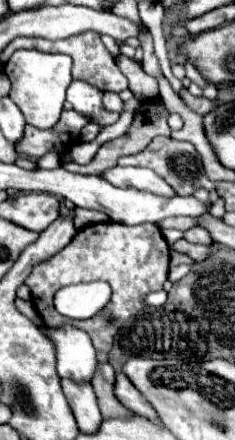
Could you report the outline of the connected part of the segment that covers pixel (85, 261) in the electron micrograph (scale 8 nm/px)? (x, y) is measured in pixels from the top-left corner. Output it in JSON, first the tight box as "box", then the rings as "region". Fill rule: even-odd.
{"box":[25,221,169,353],"region":[[[109,221],[109,223],[83,227],[73,237],[73,241],[65,249],[61,249],[61,253],[37,263],[31,269],[29,277],[25,279],[25,285],[31,289],[33,305],[45,325],[59,327],[61,323],[73,323],[91,337],[97,351],[109,353],[121,323],[131,319],[145,307],[147,293],[163,289],[163,283],[167,279],[167,269],[169,269],[169,245],[157,225],[145,223],[145,225],[129,227]],[[89,281],[107,281],[113,289],[113,297],[109,305],[99,315],[85,321],[73,321],[55,313],[53,295],[61,287],[69,283],[89,283]]]}

